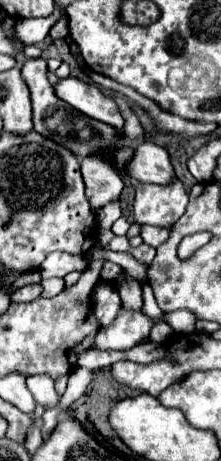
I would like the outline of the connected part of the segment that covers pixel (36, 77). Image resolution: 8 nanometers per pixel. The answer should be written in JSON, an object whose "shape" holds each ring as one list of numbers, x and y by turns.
{"shape":[[34,58,34,60,26,60,26,64,22,66,22,78,26,80,30,94,32,94,32,110,34,110,34,130,48,136,50,140,70,148,74,154,78,156,86,156,86,154,94,154,94,152,102,152,114,158,116,166,120,168,120,172,124,172,126,162,132,156,132,148,124,146,124,140,118,136,118,132,114,128,110,128,108,124,102,124,98,120,92,120,88,116,84,116,82,112,74,110,70,104,66,104,64,100,60,100,52,88,52,84,48,82,48,68,46,68,46,60,44,58]]}

